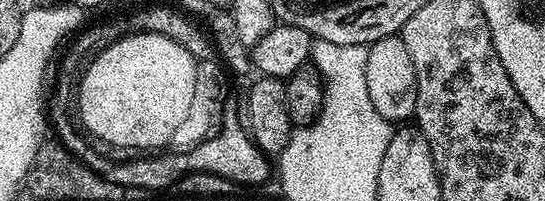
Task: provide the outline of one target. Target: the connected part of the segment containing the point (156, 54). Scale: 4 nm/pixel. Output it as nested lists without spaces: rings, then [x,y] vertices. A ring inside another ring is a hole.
[[[130,34],[120,39],[89,68],[79,85],[79,98],[77,103],[77,118],[82,129],[92,139],[100,138],[111,146],[124,146],[125,149],[135,149],[135,152],[155,152],[158,146],[166,147],[170,143],[173,132],[177,132],[189,116],[189,104],[193,104],[193,86],[195,84],[195,67],[197,60],[181,44],[169,40],[160,34]]]

